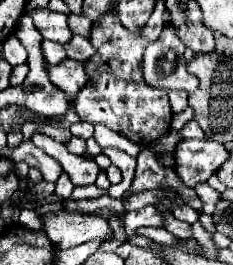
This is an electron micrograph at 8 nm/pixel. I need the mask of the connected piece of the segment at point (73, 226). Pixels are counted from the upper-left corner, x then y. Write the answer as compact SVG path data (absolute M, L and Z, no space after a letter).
M61 209L44 215L42 222L44 231L50 241L57 243L59 249L71 249L71 247L77 247L77 245L81 245L85 241L109 239L113 235L107 219L105 217L95 217L95 213L67 213L67 211Z

